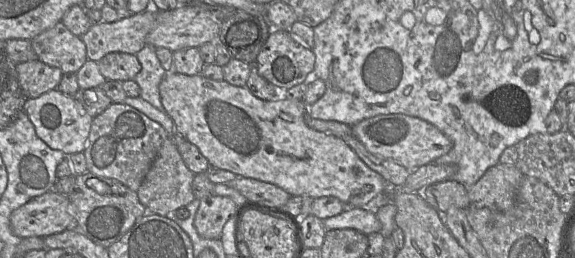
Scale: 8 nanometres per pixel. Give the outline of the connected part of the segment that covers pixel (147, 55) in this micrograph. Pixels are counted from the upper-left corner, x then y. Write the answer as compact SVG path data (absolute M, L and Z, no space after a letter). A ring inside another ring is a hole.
M145 45L135 56L141 64L140 72L133 79L140 87L140 97L161 111L159 85L167 72L161 66L154 47Z

